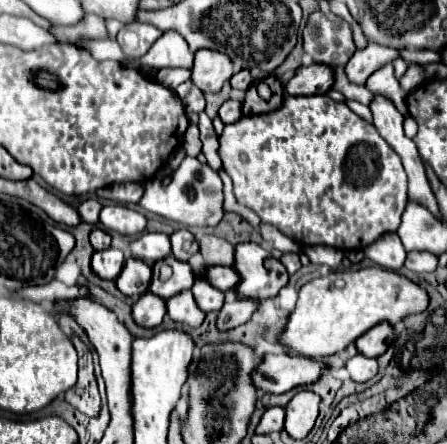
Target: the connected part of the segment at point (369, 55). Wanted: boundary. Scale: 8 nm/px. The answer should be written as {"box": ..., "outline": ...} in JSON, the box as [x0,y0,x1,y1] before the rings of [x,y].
{"box":[345,44,401,84],"outline":[[[369,44],[365,50],[357,50],[351,60],[345,66],[347,78],[353,84],[365,84],[365,80],[373,74],[373,70],[381,68],[383,64],[401,58],[401,54],[397,54],[397,50],[391,50],[387,46],[377,46],[377,44]]]}

